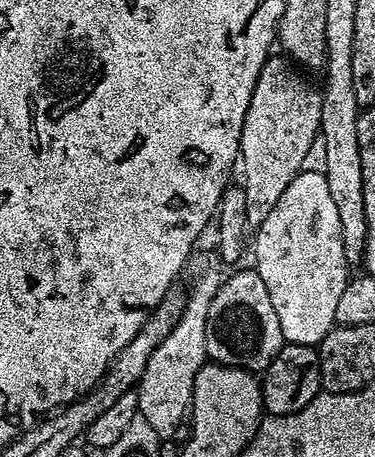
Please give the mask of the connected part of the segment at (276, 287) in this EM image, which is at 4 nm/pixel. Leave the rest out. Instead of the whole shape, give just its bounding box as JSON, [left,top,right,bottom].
[252,170,348,348]

